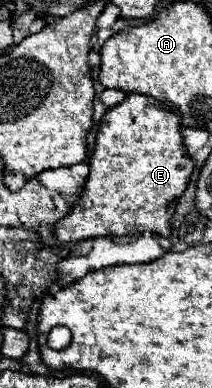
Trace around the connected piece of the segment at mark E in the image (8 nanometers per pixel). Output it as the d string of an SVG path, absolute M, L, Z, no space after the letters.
M132 92L122 104L110 108L104 114L82 196L70 214L56 224L54 234L60 242L80 242L98 236L138 236L142 232L152 232L168 238L172 234L172 210L176 210L176 202L180 194L184 194L192 172L194 162L184 146L180 114L162 108L150 96Z

